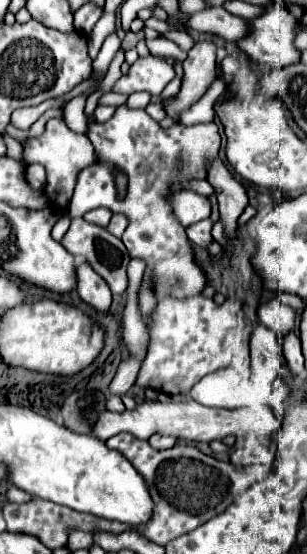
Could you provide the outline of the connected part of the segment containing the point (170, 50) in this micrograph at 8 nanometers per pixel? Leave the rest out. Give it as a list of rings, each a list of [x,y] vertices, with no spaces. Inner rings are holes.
[[[164,38],[146,39],[145,43],[152,55],[162,57],[171,56],[181,62],[187,57],[187,53],[171,40]]]

